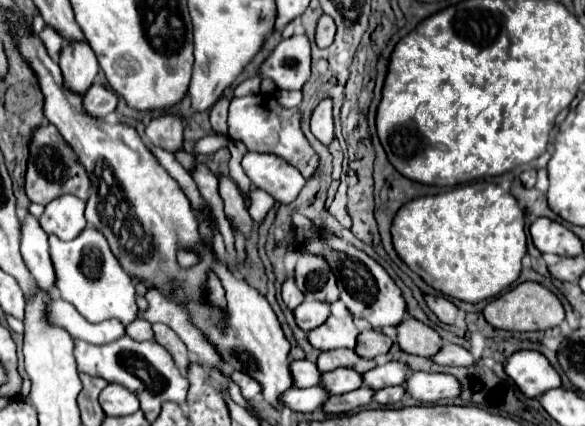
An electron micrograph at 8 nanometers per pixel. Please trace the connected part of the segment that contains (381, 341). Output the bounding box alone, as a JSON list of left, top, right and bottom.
[354,330,392,358]

